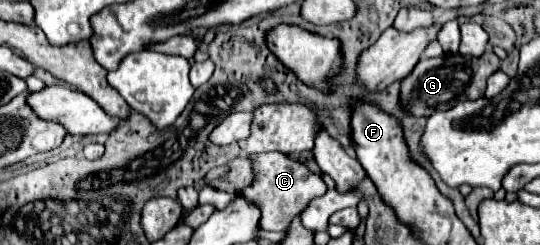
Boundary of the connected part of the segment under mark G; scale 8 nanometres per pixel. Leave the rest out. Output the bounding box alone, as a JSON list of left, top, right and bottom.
[401,50,501,116]

